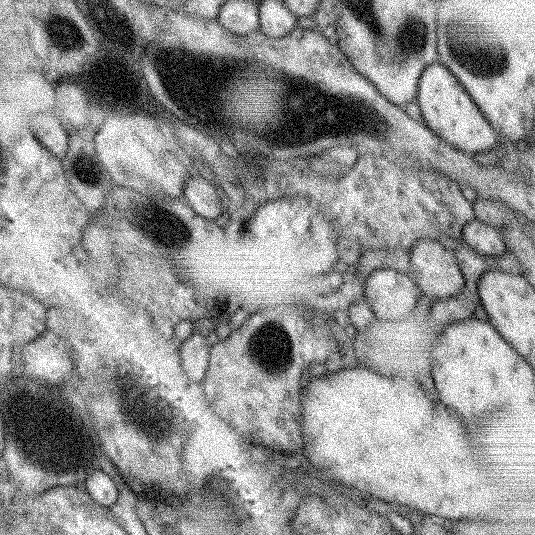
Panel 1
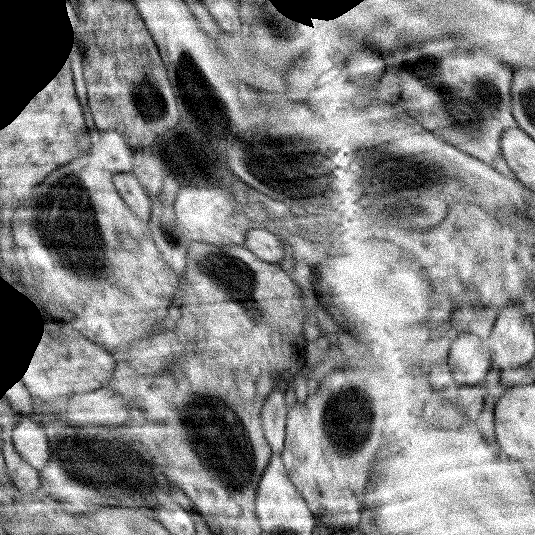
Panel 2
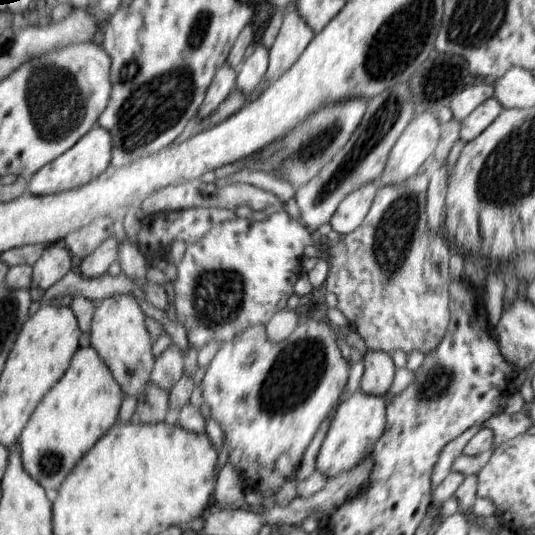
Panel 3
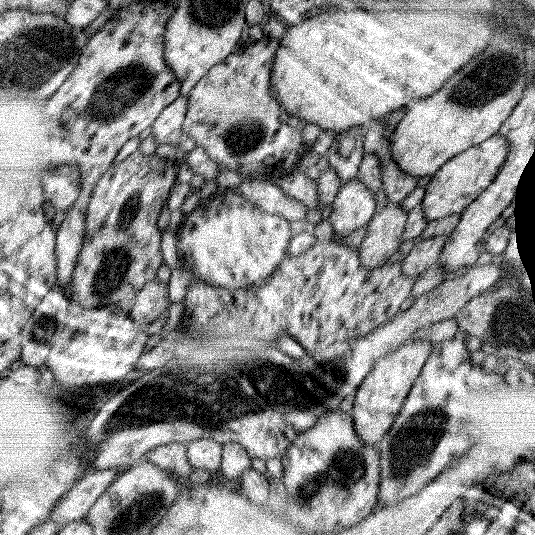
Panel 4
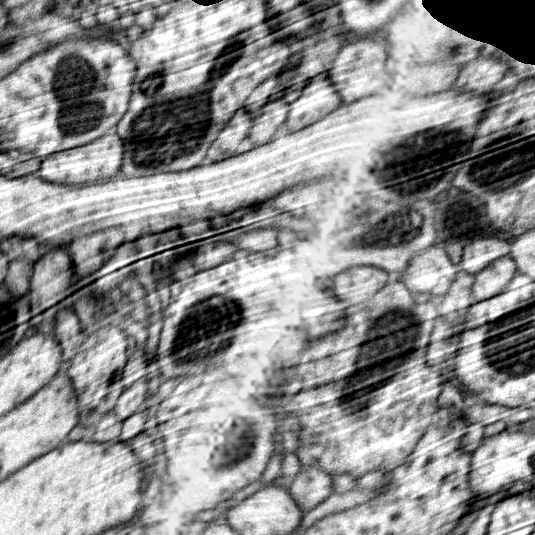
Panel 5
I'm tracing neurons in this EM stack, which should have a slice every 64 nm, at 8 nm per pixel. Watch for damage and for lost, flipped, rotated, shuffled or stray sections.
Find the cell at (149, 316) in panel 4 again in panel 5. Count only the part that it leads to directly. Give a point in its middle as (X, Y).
(355, 282)

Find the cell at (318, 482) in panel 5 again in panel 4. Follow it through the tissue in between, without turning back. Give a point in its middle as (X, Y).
(170, 126)

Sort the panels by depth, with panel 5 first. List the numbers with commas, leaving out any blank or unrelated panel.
5, 3, 2, 1, 4

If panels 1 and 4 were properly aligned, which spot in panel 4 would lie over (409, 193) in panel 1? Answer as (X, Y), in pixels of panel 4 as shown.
(347, 315)

